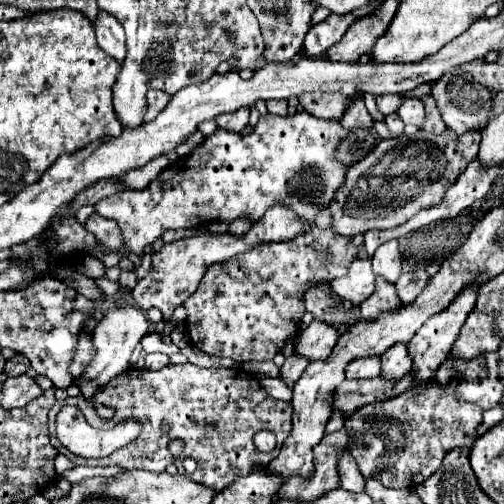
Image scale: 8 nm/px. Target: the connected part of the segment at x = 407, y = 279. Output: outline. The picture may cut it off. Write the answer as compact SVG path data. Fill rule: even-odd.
M423 268L403 272L399 276L399 282L395 282L395 290L397 290L401 302L403 304L413 302L419 296L419 292L425 288L427 280L429 280L429 276L427 276L427 272Z

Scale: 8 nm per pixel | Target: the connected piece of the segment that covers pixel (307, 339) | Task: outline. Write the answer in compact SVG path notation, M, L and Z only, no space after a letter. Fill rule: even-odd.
M313 320L297 338L295 352L307 356L309 360L325 358L335 348L335 342L339 340L339 328L335 330L335 324L327 324L323 320Z

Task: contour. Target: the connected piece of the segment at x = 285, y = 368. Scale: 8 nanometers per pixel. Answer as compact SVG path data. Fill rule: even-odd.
M291 354L289 358L285 358L285 364L281 366L281 376L287 382L287 386L293 386L297 382L297 378L303 374L303 370L307 368L307 360L305 358L295 358L295 354Z

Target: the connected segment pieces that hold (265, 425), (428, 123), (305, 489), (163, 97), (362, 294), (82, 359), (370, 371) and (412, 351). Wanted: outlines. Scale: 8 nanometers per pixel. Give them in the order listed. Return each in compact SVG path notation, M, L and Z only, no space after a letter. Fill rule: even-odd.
M167 364L157 372L133 368L103 386L103 390L95 394L95 402L87 402L83 396L71 398L71 404L81 408L87 418L97 416L95 404L99 402L117 410L115 416L119 418L113 418L111 426L117 426L127 418L139 418L141 422L141 436L129 446L103 458L105 466L163 472L171 462L175 462L181 468L181 460L173 458L167 450L167 444L177 436L185 442L185 458L191 456L201 464L201 470L193 476L195 482L215 492L221 492L239 476L245 476L253 464L269 464L277 458L283 440L291 432L293 416L291 402L269 396L253 374L247 374L245 378L245 372L239 368L199 368L195 364ZM259 430L271 430L277 436L273 452L263 454L255 448L253 436Z
M423 96L421 100L423 100L425 112L427 112L427 118L425 118L423 128L429 130L429 132L433 132L433 134L441 134L441 132L445 130L445 122L441 120L441 114L439 114L439 110L437 110L437 106L435 106L433 96Z
M341 428L341 430L337 430L337 432L325 434L321 442L313 448L313 454L315 454L315 460L313 460L313 462L315 462L315 472L313 472L313 476L309 476L309 478L303 478L303 476L291 476L291 478L283 484L283 488L279 490L277 502L281 502L281 500L313 502L313 500L321 498L323 494L327 494L327 492L339 488L339 476L337 476L337 452L339 452L339 450L349 450L349 446L351 446L351 439L345 428Z
M151 90L149 98L151 98L151 102L149 102L149 108L147 108L147 114L145 114L145 122L151 122L163 110L163 106L167 106L169 94L165 94L163 90Z
M355 260L351 262L347 274L343 278L335 278L335 282L329 284L331 292L347 302L359 304L365 298L369 298L373 294L375 288L375 274L371 268L371 260Z
M83 330L81 336L79 336L79 344L77 344L77 352L75 352L75 358L69 366L69 372L73 378L77 378L79 374L83 374L83 366L87 366L87 362L95 356L95 346L91 342L91 332Z
M367 356L357 358L347 366L347 378L375 378L379 376L379 358L381 356Z
M481 284L465 286L465 288L461 290L461 294L451 302L451 306L449 306L447 310L435 314L435 316L431 316L431 318L423 324L423 328L413 336L413 340L407 344L407 346L409 346L409 356L413 358L413 368L417 370L417 378L419 378L421 382L433 378L435 372L437 372L437 368L439 368L439 364L447 358L447 354L449 354L449 350L451 350L451 346L453 346L453 342L455 342L455 338L457 338L457 334L459 334L463 322L467 320L467 316L469 316L471 310L475 308L475 298L477 298L477 294L479 294L479 286L481 286Z

